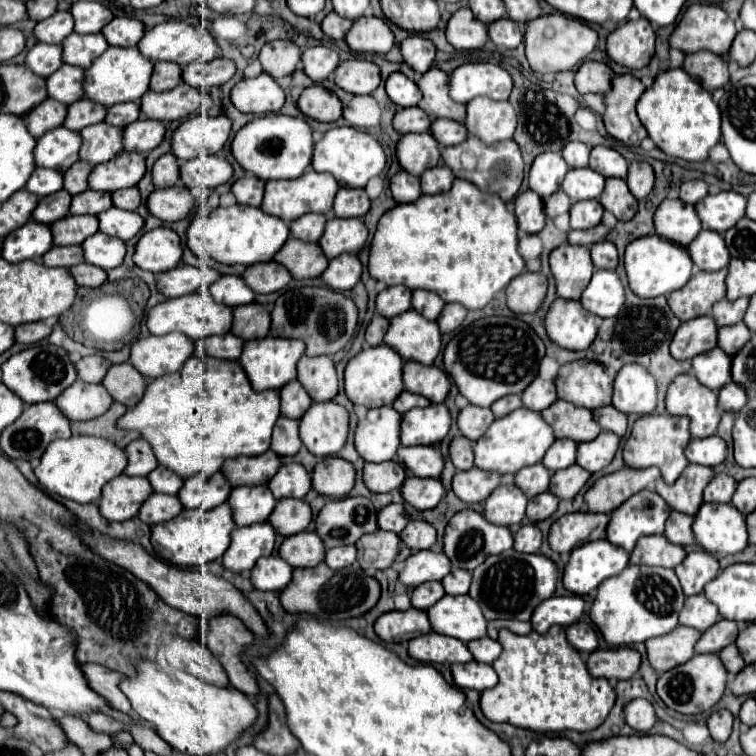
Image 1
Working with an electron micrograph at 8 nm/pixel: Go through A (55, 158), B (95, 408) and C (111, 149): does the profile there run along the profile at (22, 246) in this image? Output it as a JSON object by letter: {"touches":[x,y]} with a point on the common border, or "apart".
{"A":"apart","B":"apart","C":"apart"}

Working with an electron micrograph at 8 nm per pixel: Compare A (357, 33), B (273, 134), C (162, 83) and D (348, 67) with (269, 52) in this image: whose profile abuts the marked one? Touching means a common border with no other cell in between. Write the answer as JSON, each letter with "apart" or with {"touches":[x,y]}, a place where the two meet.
{"A":"apart","B":"apart","C":"apart","D":"apart"}

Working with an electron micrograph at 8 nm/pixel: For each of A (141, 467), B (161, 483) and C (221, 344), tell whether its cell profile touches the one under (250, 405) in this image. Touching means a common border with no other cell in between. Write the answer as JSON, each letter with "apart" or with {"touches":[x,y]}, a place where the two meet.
{"A":{"touches":[151,449]},"B":{"touches":[171,470]},"C":{"touches":[222,359]}}

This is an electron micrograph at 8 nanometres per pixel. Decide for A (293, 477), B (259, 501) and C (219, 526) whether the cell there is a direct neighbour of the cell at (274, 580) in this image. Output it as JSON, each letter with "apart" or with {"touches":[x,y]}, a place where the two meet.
{"A":"apart","B":"apart","C":"apart"}

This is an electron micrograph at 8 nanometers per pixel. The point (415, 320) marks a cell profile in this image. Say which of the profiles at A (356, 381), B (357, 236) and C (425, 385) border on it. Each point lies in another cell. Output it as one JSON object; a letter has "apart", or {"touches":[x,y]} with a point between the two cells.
{"A":{"touches":[395,350]},"B":"apart","C":{"touches":[419,362]}}

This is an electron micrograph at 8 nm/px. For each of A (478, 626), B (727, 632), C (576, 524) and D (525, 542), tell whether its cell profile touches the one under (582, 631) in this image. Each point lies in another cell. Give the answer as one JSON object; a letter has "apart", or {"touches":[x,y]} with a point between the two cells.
{"A":"apart","B":"apart","C":"apart","D":"apart"}

